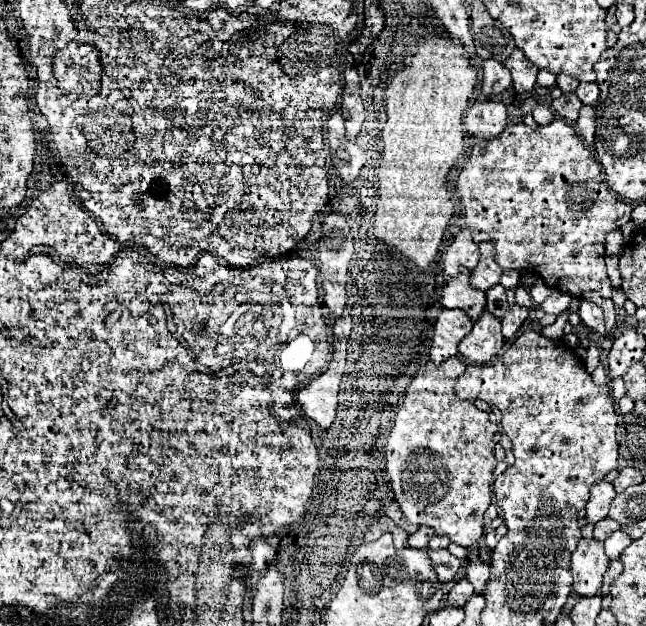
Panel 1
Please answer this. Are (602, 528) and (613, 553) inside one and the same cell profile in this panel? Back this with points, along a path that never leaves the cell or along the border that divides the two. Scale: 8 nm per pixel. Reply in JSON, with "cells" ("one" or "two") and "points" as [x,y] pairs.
{"cells":"two","points":[[603,542],[606,539],[608,539],[608,537],[610,537],[612,533],[619,531],[621,528]]}

